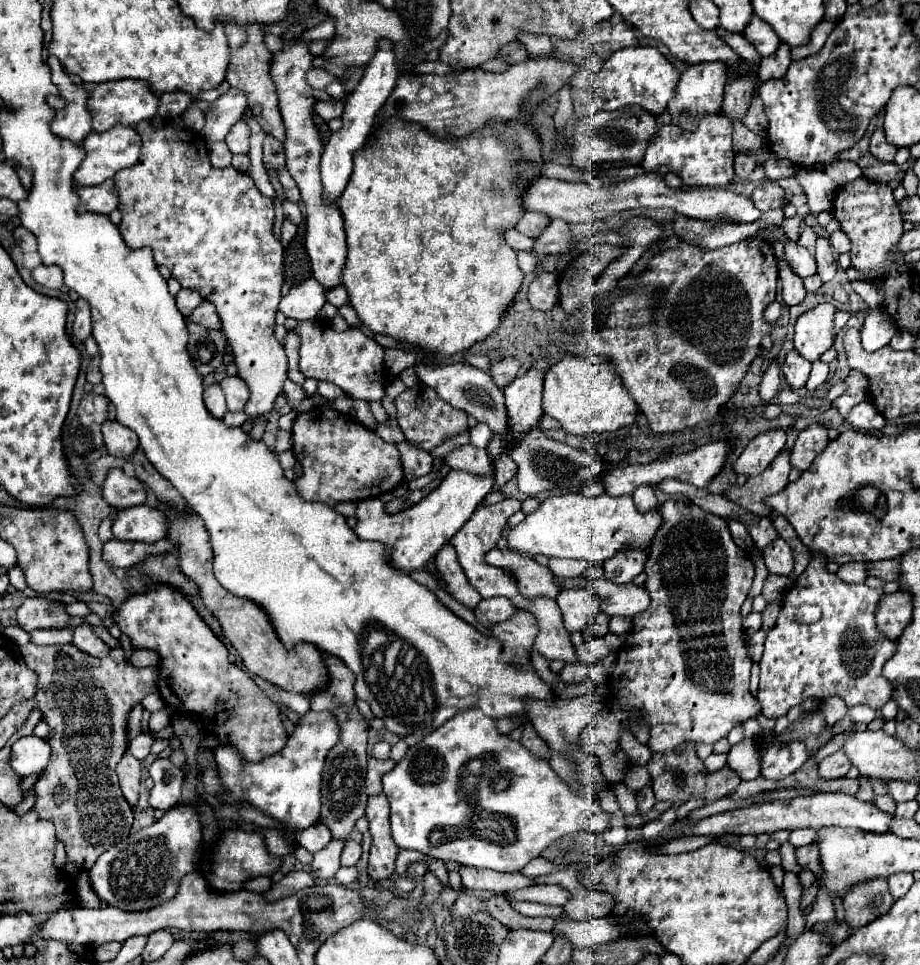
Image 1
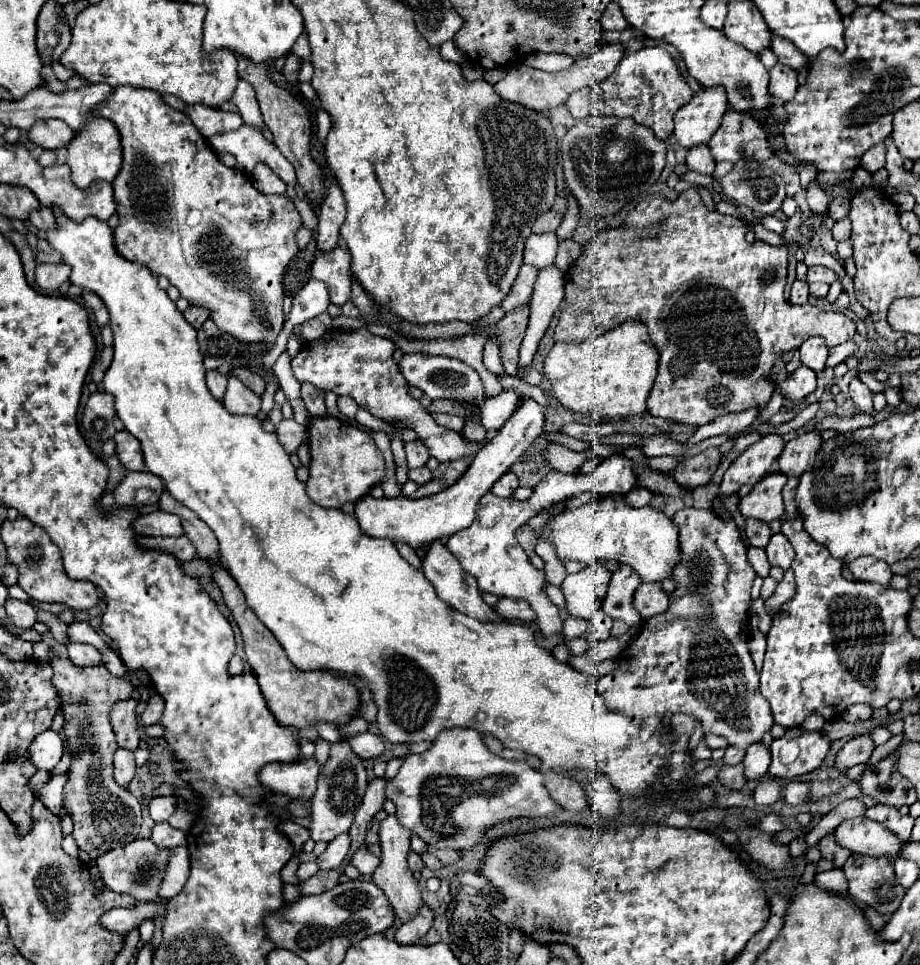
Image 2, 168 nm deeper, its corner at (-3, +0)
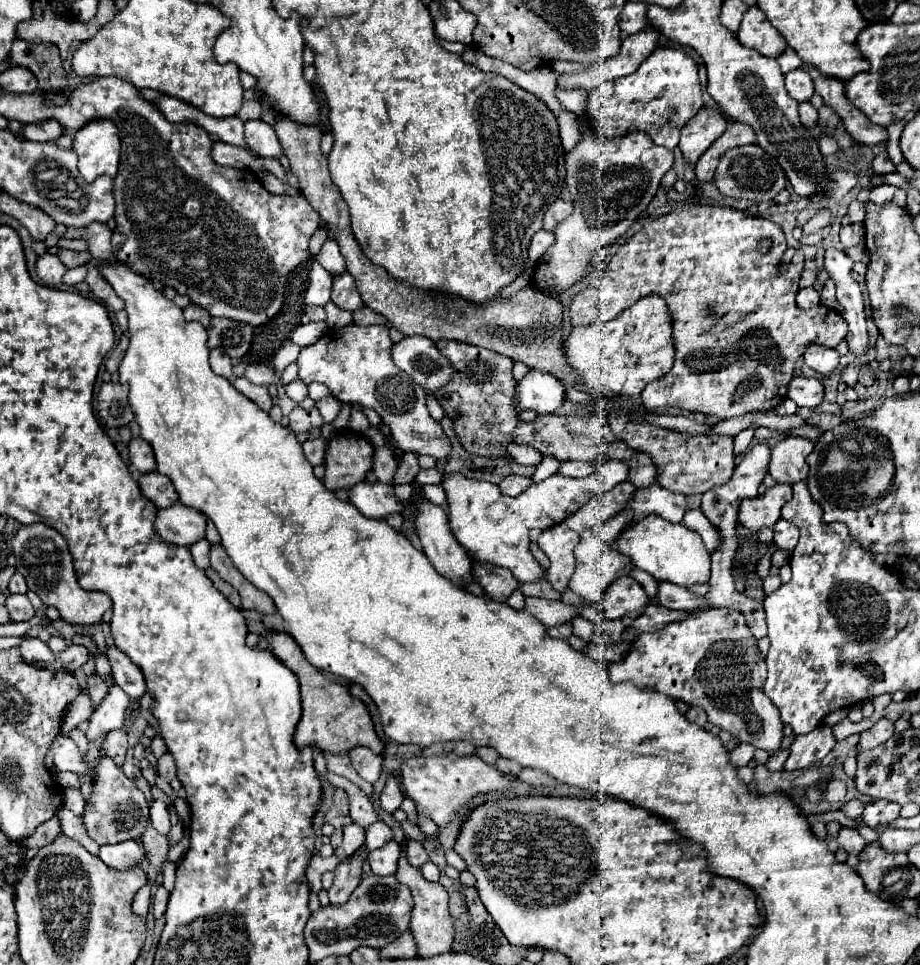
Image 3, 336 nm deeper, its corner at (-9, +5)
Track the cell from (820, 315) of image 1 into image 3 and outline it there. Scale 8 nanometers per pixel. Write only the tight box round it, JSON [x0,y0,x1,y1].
[803,344,839,376]

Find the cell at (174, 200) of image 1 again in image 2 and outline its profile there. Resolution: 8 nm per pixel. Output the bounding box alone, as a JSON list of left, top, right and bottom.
[93,85,303,347]

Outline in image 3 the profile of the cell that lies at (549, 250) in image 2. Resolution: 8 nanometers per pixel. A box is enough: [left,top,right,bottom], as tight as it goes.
[529,230,555,262]

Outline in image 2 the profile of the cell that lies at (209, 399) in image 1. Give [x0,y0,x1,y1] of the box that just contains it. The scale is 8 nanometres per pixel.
[207,371,227,399]

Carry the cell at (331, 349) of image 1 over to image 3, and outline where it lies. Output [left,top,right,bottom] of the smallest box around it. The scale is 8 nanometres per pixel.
[297,324,451,460]

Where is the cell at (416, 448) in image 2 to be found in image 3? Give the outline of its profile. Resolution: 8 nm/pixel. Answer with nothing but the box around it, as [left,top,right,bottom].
[393,452,421,484]

